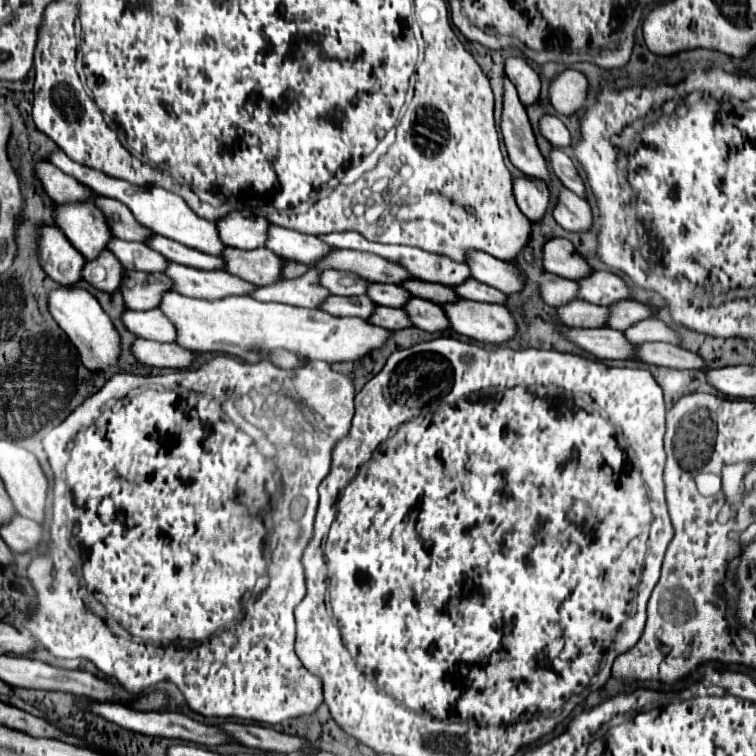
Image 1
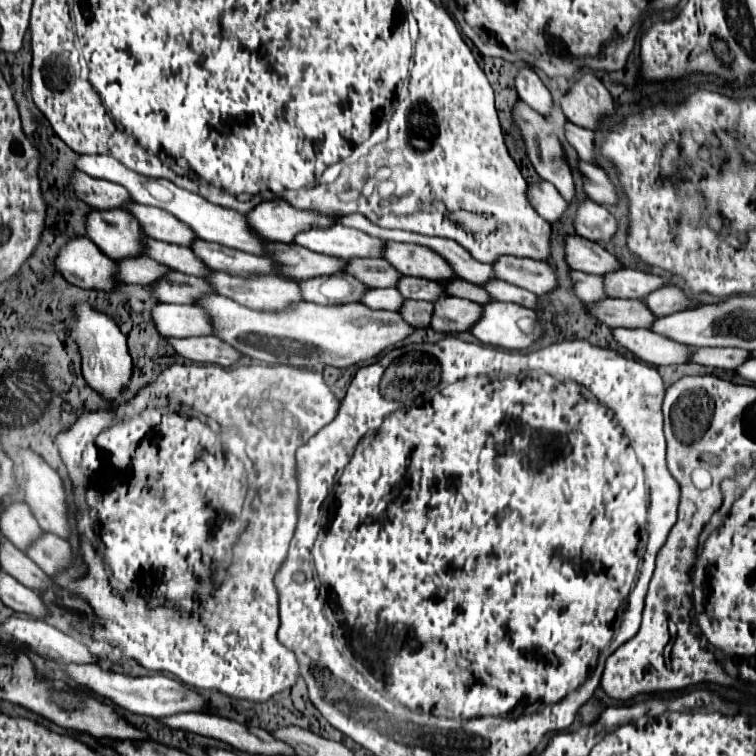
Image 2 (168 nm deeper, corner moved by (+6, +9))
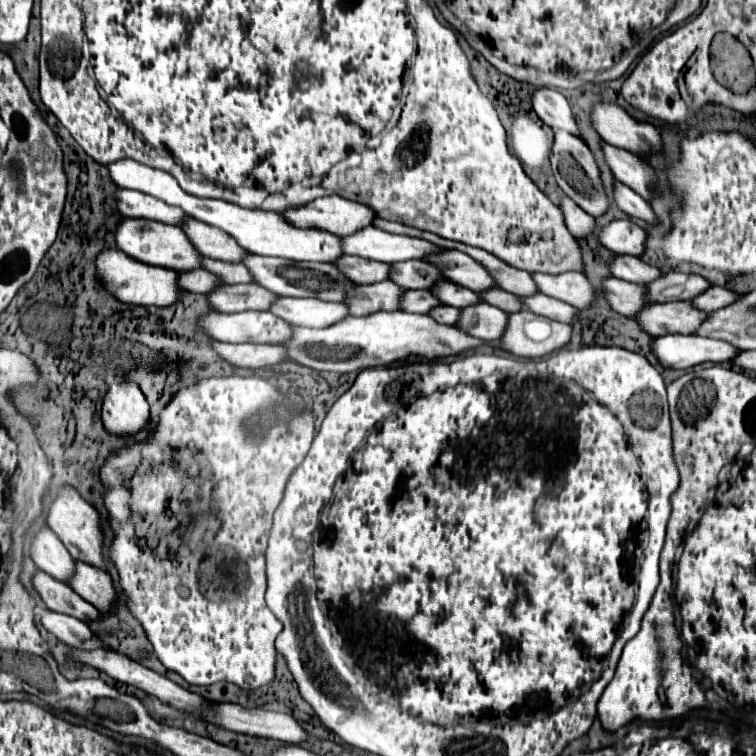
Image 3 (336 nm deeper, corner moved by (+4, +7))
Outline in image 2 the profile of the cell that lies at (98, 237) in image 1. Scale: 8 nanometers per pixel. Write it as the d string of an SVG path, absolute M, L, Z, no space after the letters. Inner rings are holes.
M93 209L85 221L87 237L111 259L121 259L141 253L141 231L137 219L123 209Z

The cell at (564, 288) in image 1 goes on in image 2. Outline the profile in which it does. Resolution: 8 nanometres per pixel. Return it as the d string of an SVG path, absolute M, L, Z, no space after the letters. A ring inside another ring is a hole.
M571 271L571 281L573 281L573 289L577 299L581 299L583 303L593 303L599 299L605 299L605 291L603 291L603 281L597 275L587 275L581 271Z

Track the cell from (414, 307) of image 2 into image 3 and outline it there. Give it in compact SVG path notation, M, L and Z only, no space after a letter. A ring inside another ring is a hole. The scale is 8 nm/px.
M443 305L443 307L435 307L435 311L431 311L429 315L431 315L437 323L457 325L459 315L461 315L461 309L457 309L457 307L449 307L449 305Z

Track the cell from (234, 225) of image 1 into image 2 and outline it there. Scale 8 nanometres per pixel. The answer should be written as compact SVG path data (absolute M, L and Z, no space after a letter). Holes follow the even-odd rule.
M267 201L259 203L253 211L245 215L249 227L265 241L291 243L293 237L313 225L331 227L335 217L323 217L309 211L299 211L287 205L287 201Z

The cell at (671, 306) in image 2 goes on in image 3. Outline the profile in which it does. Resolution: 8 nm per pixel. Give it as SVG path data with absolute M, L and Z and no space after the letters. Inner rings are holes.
M711 287L707 289L705 293L701 293L699 297L695 297L695 305L701 309L701 311L715 311L715 309L721 309L721 307L727 307L729 303L735 303L739 301L741 295L727 289L727 287Z

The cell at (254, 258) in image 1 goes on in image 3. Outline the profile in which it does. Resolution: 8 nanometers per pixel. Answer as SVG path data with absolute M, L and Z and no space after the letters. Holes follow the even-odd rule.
M343 255L343 259L335 261L335 265L343 267L343 273L349 275L359 285L371 285L371 283L385 281L389 279L389 273L391 273L389 263L371 261L371 259L363 259L357 255Z

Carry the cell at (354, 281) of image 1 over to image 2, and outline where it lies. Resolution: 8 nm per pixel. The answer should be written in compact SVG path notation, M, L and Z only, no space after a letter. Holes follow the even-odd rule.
M349 259L343 265L345 275L353 275L369 289L375 287L395 287L401 273L397 273L385 259Z

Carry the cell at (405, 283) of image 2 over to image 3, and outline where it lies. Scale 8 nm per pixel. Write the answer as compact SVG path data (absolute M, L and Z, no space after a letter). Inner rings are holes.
M451 281L441 283L439 287L433 287L431 291L435 291L435 295L439 295L439 299L443 299L445 305L455 305L455 307L469 307L483 301L479 293L473 293Z

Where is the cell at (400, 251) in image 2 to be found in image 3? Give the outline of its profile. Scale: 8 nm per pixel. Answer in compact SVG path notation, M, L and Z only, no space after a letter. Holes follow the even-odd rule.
M443 251L427 259L431 259L431 263L439 263L443 271L447 271L449 281L463 285L471 291L483 293L495 287L495 279L491 277L491 273L479 261L471 259L469 255L463 255L461 251Z

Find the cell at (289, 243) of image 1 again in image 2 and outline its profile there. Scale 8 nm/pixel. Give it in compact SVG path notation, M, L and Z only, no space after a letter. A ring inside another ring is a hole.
M333 225L327 229L311 227L309 231L301 231L299 235L295 235L293 243L307 247L315 253L323 253L339 259L381 257L381 249L383 249L383 241L341 225Z

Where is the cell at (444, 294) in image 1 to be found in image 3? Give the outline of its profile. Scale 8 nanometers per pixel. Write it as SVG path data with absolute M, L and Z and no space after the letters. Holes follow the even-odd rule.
M493 287L491 291L485 291L481 295L483 295L483 301L487 301L489 305L495 305L495 307L507 311L507 313L517 313L517 311L523 309L523 303L521 303L521 299L517 295L507 293L507 291L499 289L499 287Z

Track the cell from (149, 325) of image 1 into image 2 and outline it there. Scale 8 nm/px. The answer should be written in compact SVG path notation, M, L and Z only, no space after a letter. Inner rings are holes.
M157 303L151 307L151 319L163 337L209 335L209 321L205 321L205 313L197 313L193 305Z

